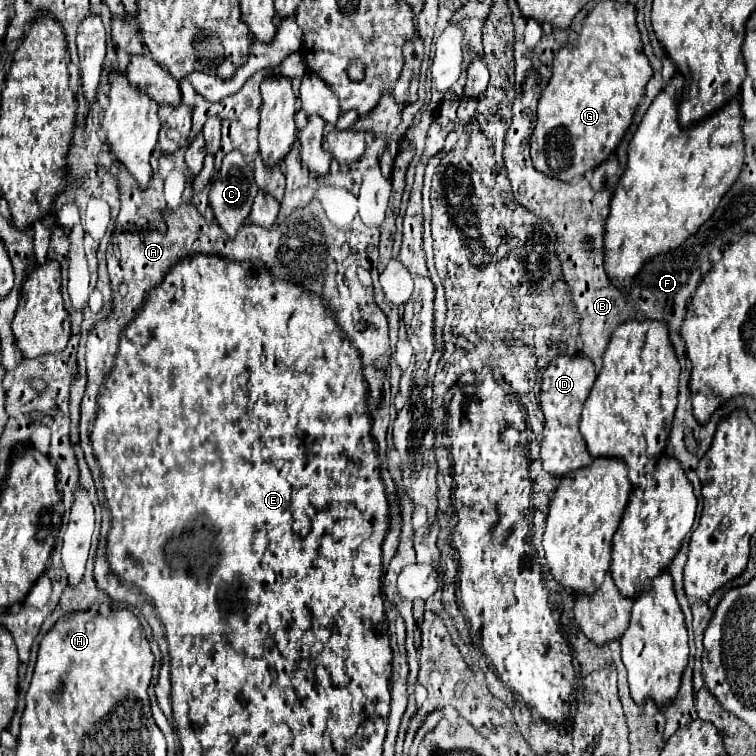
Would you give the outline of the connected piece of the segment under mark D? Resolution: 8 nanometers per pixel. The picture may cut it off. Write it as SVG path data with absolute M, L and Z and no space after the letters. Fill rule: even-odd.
M557 355L555 361L545 369L541 375L541 409L545 413L545 429L543 429L543 443L541 443L541 459L543 469L553 477L565 477L571 471L587 467L593 459L587 451L585 439L579 431L579 419L583 401L589 397L591 387L595 383L595 367L591 359L583 355Z

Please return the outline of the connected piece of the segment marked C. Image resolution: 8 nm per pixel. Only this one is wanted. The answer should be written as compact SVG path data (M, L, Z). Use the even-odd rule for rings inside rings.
M235 149L235 151L227 153L223 157L221 169L217 171L217 177L211 183L209 201L211 201L211 207L213 207L217 223L221 225L221 229L229 237L233 237L237 233L237 229L245 223L245 219L247 219L247 215L251 211L255 195L257 195L257 183L255 183L255 177L253 177L253 167L243 159L241 151Z

